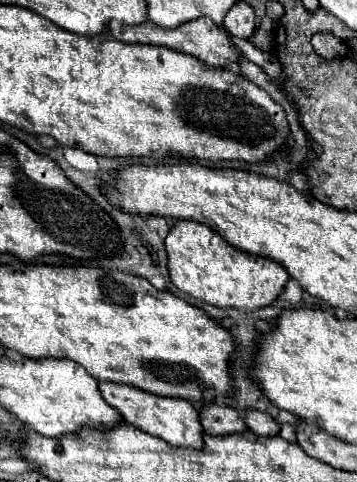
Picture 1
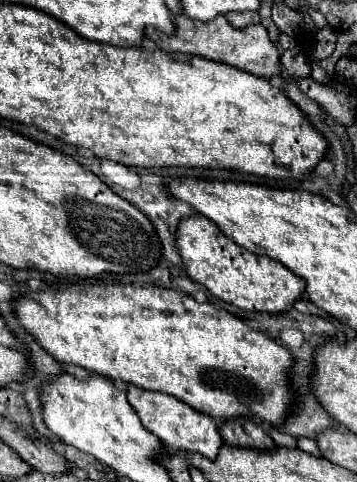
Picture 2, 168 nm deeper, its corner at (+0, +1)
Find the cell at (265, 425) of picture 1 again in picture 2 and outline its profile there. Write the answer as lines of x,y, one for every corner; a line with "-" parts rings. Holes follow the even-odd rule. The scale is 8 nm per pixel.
272,427
270,429
270,437
274,437
274,443
276,445
280,445
280,447
296,447
296,439
292,437
292,435
284,435
284,433
280,433
276,427

